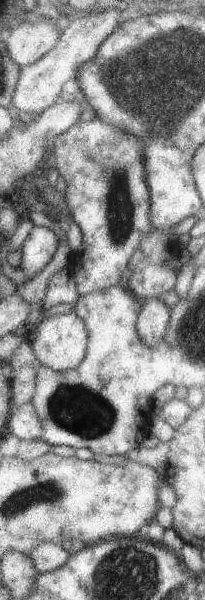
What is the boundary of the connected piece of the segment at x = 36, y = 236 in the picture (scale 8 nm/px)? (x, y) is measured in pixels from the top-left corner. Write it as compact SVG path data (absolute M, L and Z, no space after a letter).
M33 226L19 249L19 268L28 275L36 275L51 260L57 244L54 232L48 228Z

